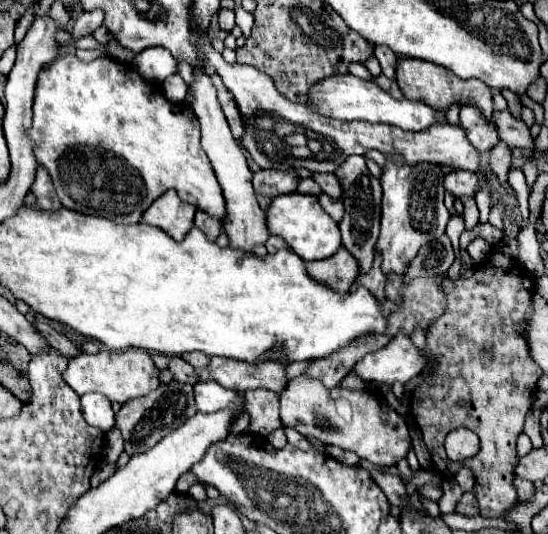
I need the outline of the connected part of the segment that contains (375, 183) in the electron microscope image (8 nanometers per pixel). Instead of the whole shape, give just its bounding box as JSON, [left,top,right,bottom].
[336,155,382,275]

